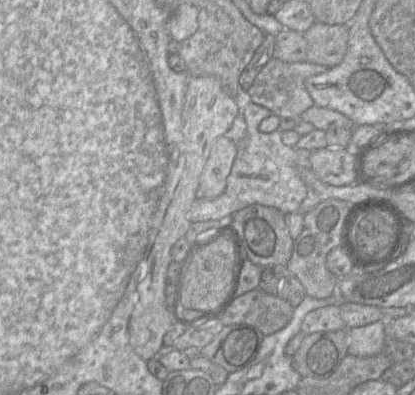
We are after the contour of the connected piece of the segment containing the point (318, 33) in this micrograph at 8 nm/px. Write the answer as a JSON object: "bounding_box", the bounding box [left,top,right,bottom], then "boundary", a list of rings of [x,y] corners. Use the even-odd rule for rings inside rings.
{"bounding_box":[303,22,349,68],"boundary":[[[315,22],[303,33],[307,42],[306,61],[331,68],[343,60],[347,51],[349,26]]]}

